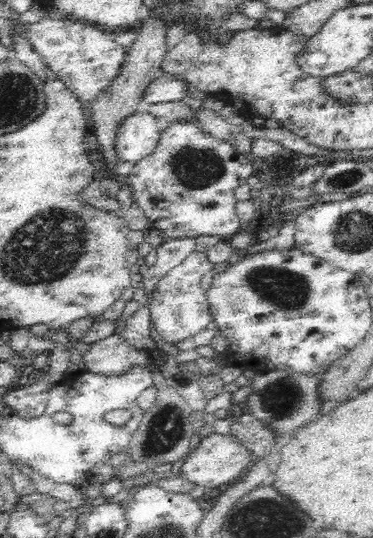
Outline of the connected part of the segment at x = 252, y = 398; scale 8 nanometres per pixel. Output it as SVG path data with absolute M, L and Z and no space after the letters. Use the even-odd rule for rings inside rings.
M291 368L251 373L252 391L242 407L248 415L265 424L277 442L284 437L289 438L291 434L323 415L324 401L320 399L321 375L321 372L303 373Z

